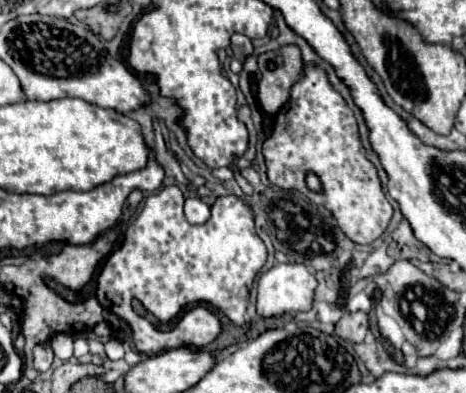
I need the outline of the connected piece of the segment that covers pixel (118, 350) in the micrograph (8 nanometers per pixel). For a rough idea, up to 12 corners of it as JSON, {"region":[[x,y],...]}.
{"region":[[117,339],[105,343],[109,359],[123,359],[123,345]]}

